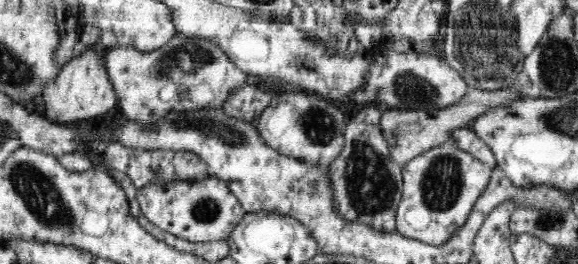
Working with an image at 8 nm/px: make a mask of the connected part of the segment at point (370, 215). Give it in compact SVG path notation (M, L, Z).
M372 104L350 119L346 125L344 149L331 163L328 172L334 188L335 209L345 221L362 222L376 230L391 232L396 227L403 177L402 167L392 160L389 144L381 131L383 113L384 108L380 104Z

